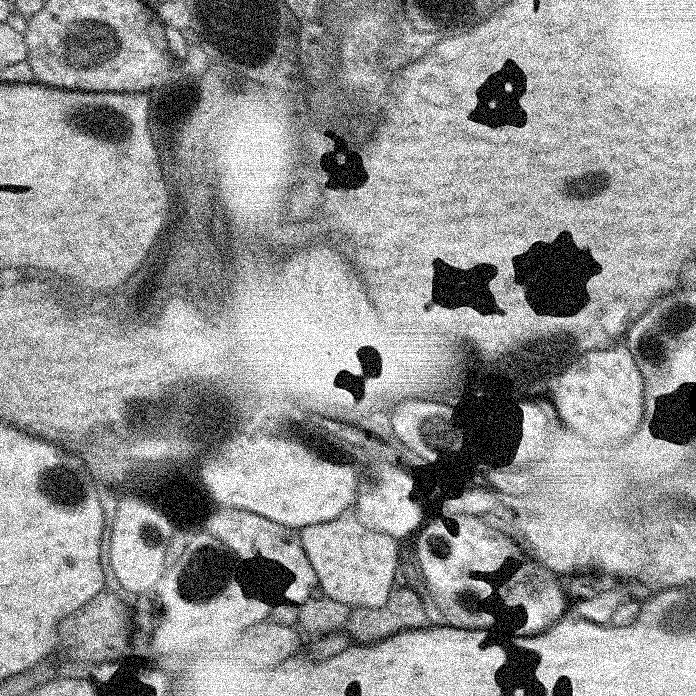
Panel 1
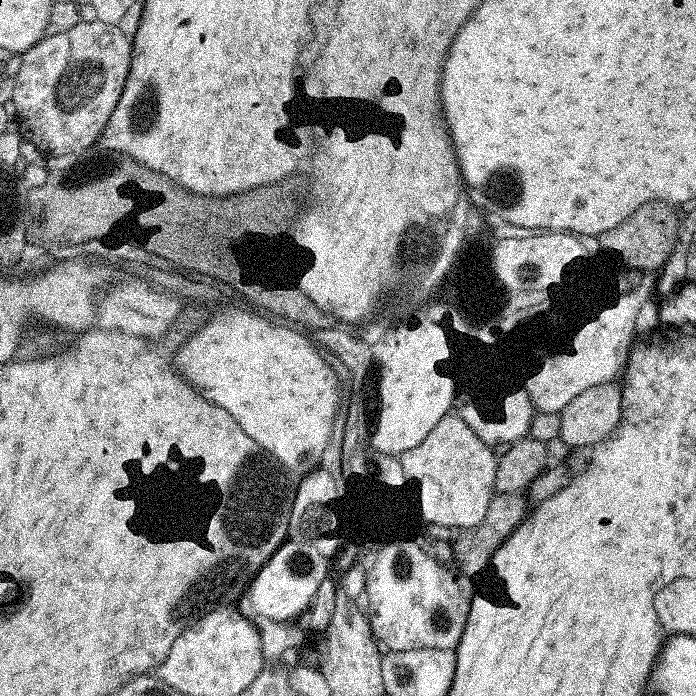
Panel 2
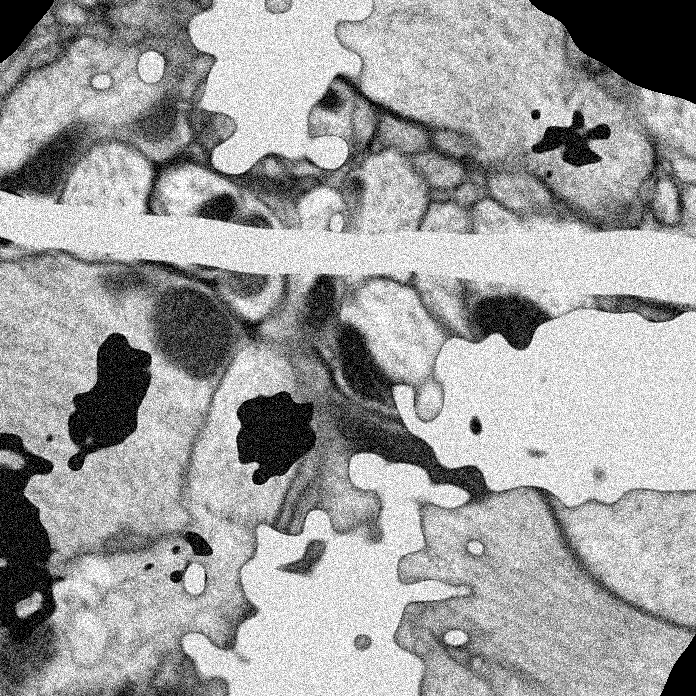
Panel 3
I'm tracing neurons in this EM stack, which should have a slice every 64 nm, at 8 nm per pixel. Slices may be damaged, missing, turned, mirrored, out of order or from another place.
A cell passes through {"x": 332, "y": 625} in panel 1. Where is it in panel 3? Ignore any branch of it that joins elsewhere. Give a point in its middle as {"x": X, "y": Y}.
{"x": 444, "y": 173}

